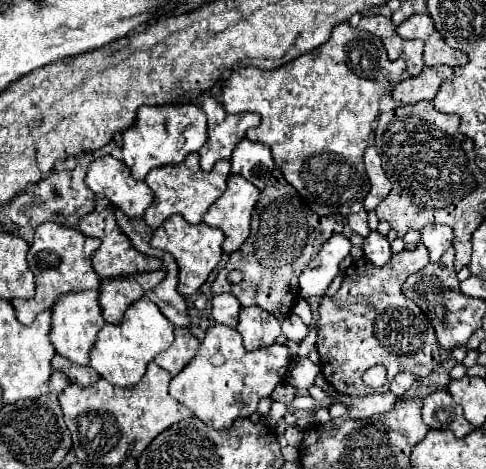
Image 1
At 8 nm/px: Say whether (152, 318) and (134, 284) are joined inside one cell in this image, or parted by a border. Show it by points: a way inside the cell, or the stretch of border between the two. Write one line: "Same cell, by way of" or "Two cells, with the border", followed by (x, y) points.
Two cells, with the border (106, 323), (115, 325), (122, 323), (125, 311), (135, 301), (139, 301), (139, 299), (147, 295)

